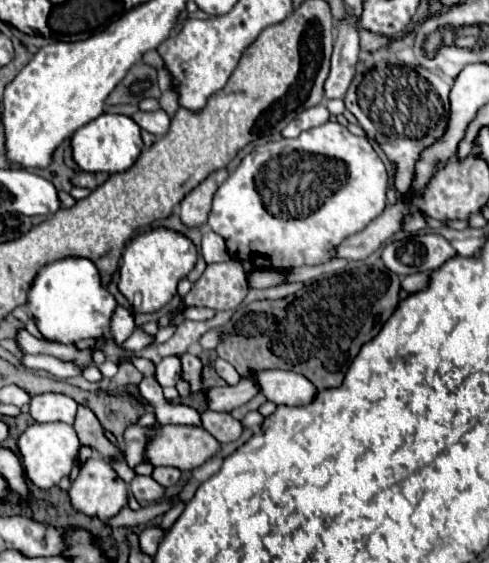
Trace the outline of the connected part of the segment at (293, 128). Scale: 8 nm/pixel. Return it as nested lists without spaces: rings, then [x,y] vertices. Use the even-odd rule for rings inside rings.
[[[319,103],[317,107],[309,107],[301,115],[297,115],[297,119],[293,119],[281,131],[281,135],[283,137],[297,137],[301,131],[307,131],[307,129],[313,129],[313,127],[323,125],[327,119],[329,119],[329,111],[327,111],[327,107],[323,103]]]

